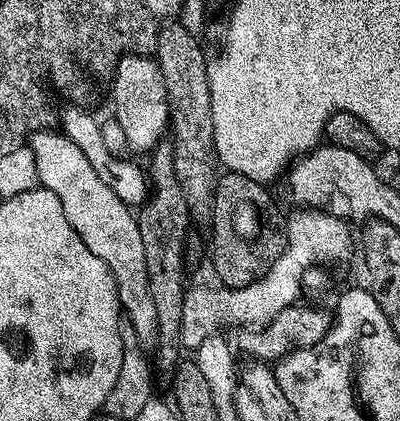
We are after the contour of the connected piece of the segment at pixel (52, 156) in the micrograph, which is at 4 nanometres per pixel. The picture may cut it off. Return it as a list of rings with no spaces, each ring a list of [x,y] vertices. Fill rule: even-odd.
[[[55,128],[37,129],[27,138],[27,148],[34,155],[36,180],[41,186],[54,195],[58,195],[58,203],[62,203],[62,211],[66,219],[78,231],[82,243],[106,263],[106,267],[114,275],[114,283],[118,291],[120,308],[127,324],[140,340],[141,346],[152,347],[157,344],[158,311],[154,311],[154,299],[150,299],[150,282],[146,280],[146,251],[142,247],[142,231],[138,231],[137,214],[90,167],[86,155],[82,155],[75,143],[62,131],[55,133]]]

